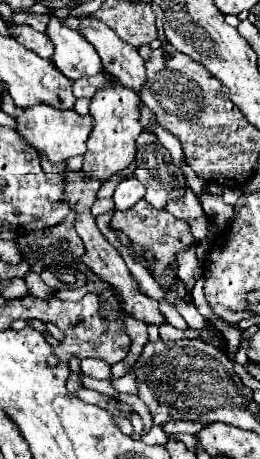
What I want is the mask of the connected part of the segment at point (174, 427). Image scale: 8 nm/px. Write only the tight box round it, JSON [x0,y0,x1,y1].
[163,421,205,435]

